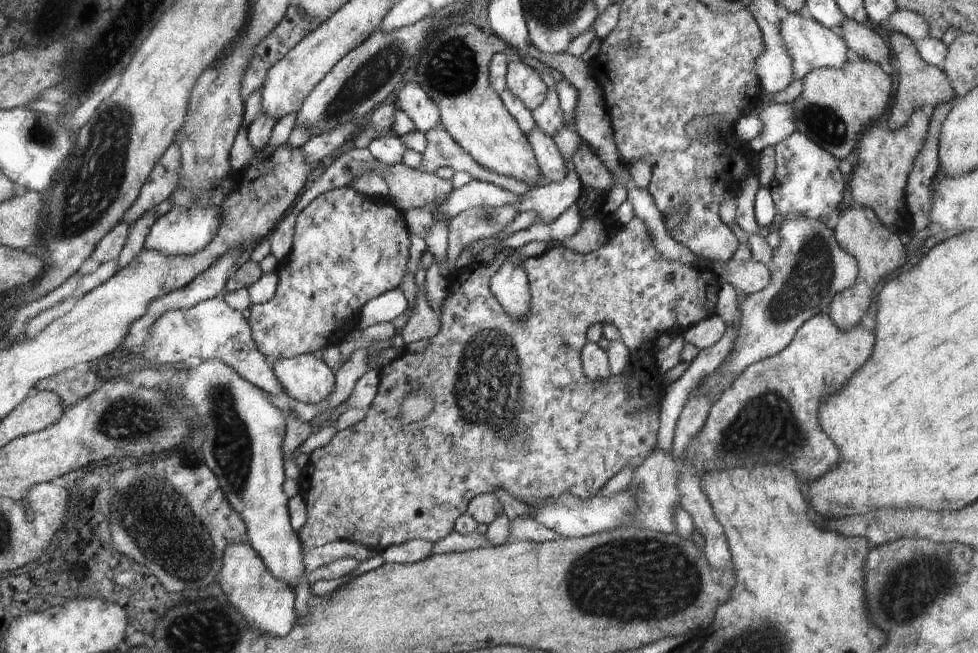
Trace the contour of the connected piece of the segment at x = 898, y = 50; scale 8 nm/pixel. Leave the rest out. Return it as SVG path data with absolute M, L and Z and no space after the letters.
M890 32L888 38L885 39L888 41L894 70L898 75L896 94L894 94L894 100L891 102L890 112L886 118L886 122L888 122L886 125L890 130L900 130L902 126L906 126L910 116L914 114L914 110L923 110L931 114L936 106L951 105L956 100L949 78L939 67L932 66L920 58L911 38L900 32Z

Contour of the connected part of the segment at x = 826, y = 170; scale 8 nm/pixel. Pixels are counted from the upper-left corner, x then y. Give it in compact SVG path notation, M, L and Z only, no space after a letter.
M796 131L775 146L775 173L769 189L776 210L783 218L806 216L826 224L829 215L842 204L845 181L839 160L804 134Z

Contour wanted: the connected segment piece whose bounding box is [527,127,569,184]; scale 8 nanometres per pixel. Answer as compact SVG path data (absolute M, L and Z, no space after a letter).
M538 127L532 128L532 132L528 134L527 138L532 146L532 152L534 152L544 181L560 184L566 178L569 168L566 168L562 154L558 152L552 138L546 136Z

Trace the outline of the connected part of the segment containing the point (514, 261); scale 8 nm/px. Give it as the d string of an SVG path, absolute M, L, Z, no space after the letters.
M537 241L516 249L516 254L512 254L489 280L492 294L512 320L528 318L531 294L528 276L522 268L522 262L530 256L537 256L542 250L543 245Z

